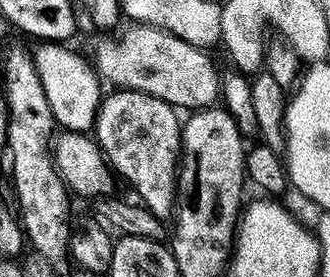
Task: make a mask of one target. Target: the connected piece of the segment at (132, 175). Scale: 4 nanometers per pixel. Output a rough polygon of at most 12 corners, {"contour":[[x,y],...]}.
{"contour":[[155,96],[102,97],[95,139],[140,204],[172,219],[182,119]]}

